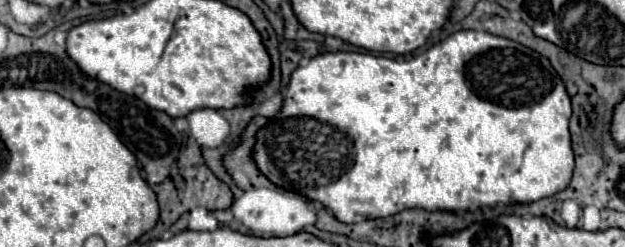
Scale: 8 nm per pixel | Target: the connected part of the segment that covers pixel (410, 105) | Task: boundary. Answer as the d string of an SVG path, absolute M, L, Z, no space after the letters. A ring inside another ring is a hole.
M460 30L450 34L446 40L432 44L422 54L414 54L406 60L374 56L366 52L326 52L314 56L306 66L298 66L292 72L280 112L270 118L268 124L256 134L252 160L272 184L284 190L294 188L298 190L296 194L320 202L344 224L354 224L366 218L386 218L404 208L474 210L490 208L498 202L508 204L512 198L516 202L536 202L540 198L558 194L564 190L564 186L568 186L568 178L572 178L572 144L568 134L570 114L572 108L564 90L564 82L560 82L558 74L552 70L552 64L544 56L508 38L500 38L482 30Z

